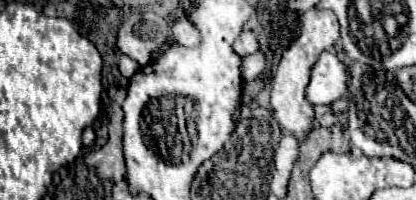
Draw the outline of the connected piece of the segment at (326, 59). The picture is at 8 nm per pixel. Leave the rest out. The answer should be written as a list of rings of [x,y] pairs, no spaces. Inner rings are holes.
[[[323,51],[311,71],[307,99],[313,105],[331,105],[347,93],[347,65],[335,51]]]

